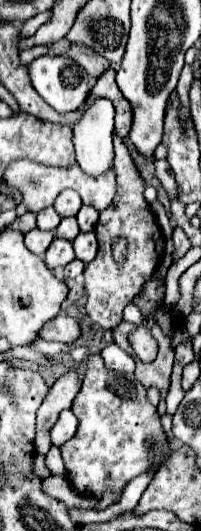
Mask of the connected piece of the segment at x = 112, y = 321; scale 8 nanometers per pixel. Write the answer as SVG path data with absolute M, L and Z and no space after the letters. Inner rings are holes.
M113 137L115 145L115 175L117 175L117 197L113 205L101 211L99 221L95 225L95 235L99 241L97 257L85 267L85 291L87 291L87 315L101 325L103 329L113 329L119 325L123 309L139 295L143 283L155 267L159 265L159 257L165 249L165 237L157 225L155 215L149 209L149 203L143 197L143 181L133 165L133 159L119 137ZM115 237L127 237L129 253L125 265L117 265L111 257L111 243Z

